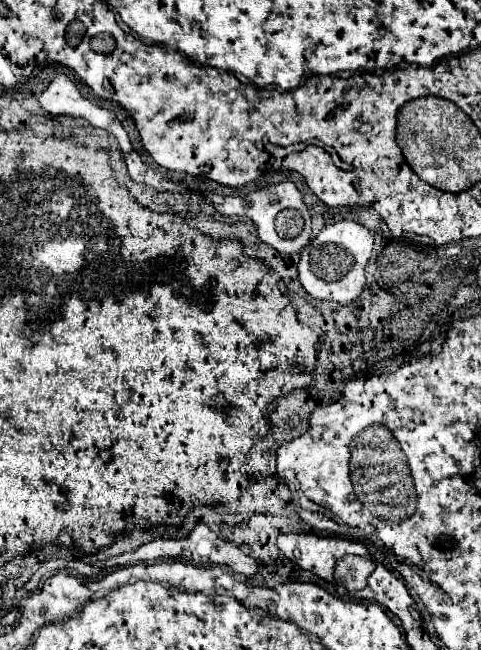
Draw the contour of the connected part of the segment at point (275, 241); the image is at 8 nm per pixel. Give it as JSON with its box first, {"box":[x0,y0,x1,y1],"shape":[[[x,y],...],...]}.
{"box":[214,181,311,253],"shape":[[[283,181],[265,189],[257,189],[247,197],[228,195],[224,197],[223,204],[214,206],[225,216],[249,217],[257,225],[259,239],[281,253],[299,253],[311,241],[311,213],[293,181]]]}

